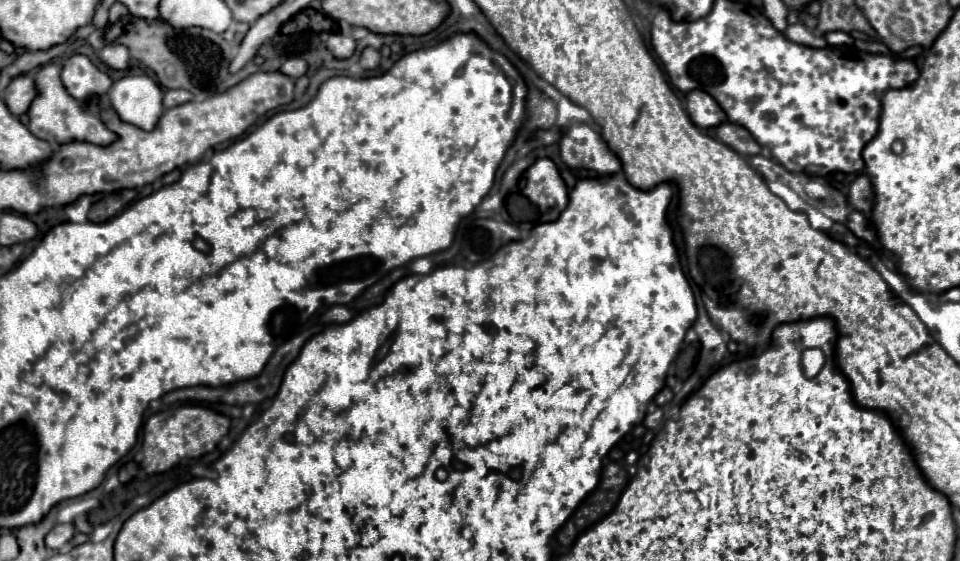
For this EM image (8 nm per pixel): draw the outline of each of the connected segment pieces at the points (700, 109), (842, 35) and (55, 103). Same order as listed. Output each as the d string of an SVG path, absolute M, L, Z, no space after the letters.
M700 88L686 94L686 112L698 128L714 128L720 120L726 120L716 100Z
M830 32L828 34L828 46L850 46L854 40L846 32Z
M50 62L42 66L36 74L36 84L40 84L40 100L34 100L32 108L28 110L28 128L34 136L46 140L48 144L64 144L64 140L72 140L72 136L76 136L76 140L92 140L92 144L108 144L108 140L112 140L112 132L102 124L100 116L90 114L78 100L70 98L60 82L58 64Z

